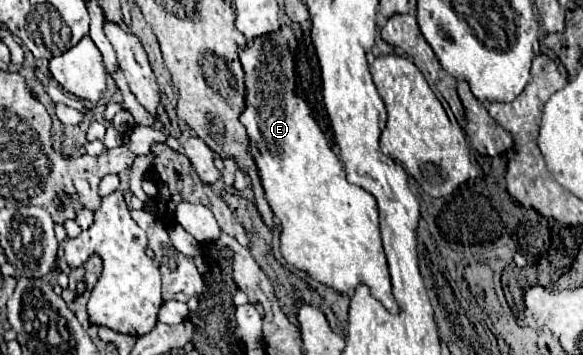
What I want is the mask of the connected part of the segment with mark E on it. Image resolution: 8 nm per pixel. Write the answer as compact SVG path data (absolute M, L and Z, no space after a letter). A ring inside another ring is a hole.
M280 26L278 30L252 38L244 48L238 50L240 64L244 68L246 82L246 106L240 114L240 122L248 132L248 152L254 158L266 200L280 222L280 252L288 264L306 270L314 280L334 288L340 294L352 294L360 282L372 288L376 300L396 314L398 304L392 298L392 284L388 278L388 264L382 250L378 208L370 192L354 186L346 180L344 166L332 152L324 132L320 130L310 104L296 94L296 72L294 72L294 48L298 46L294 30Z

